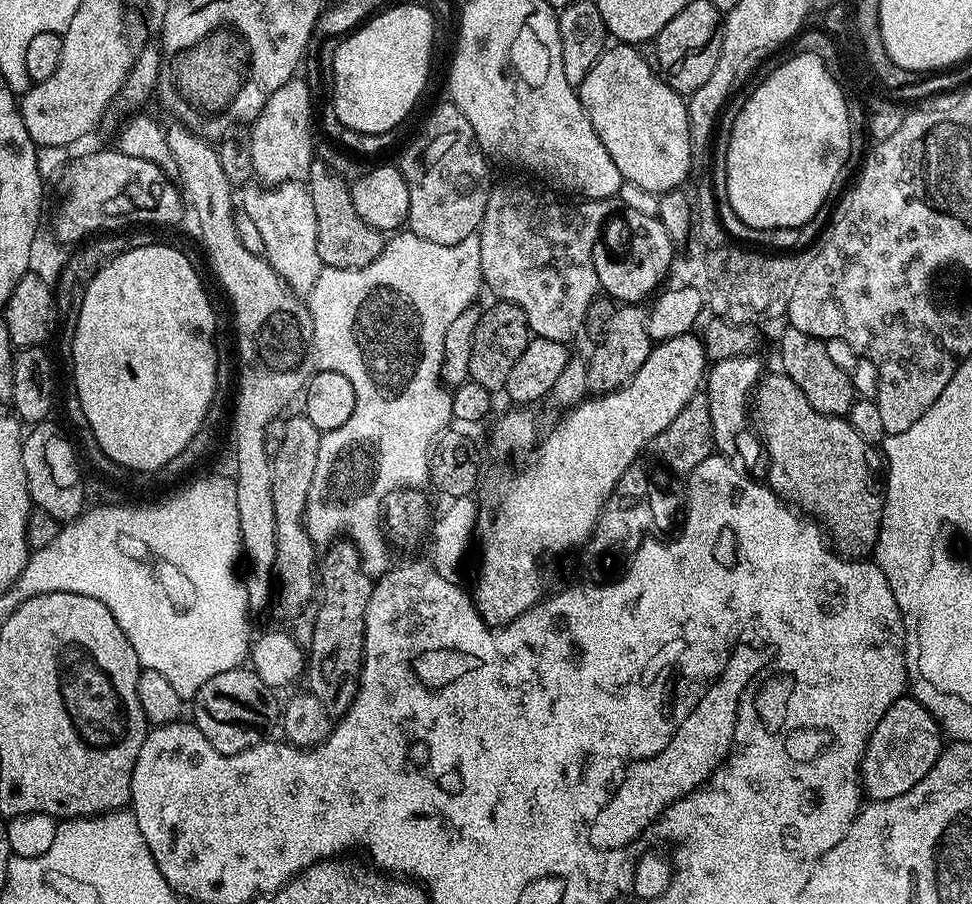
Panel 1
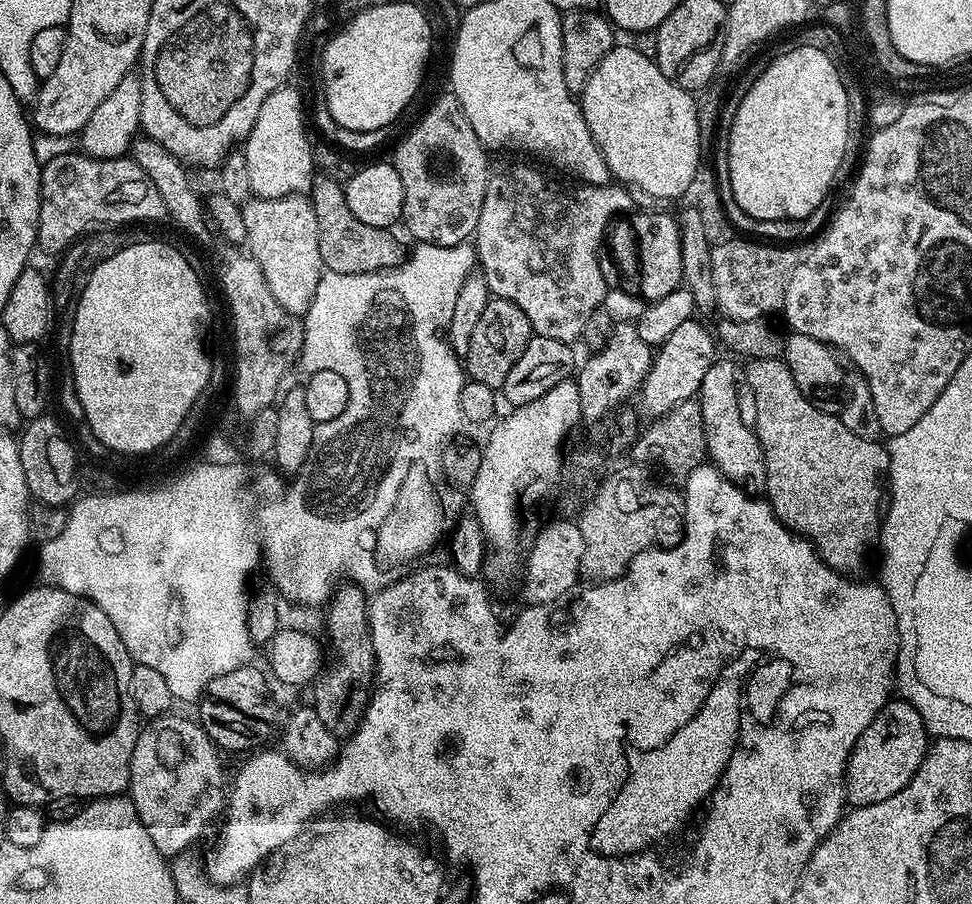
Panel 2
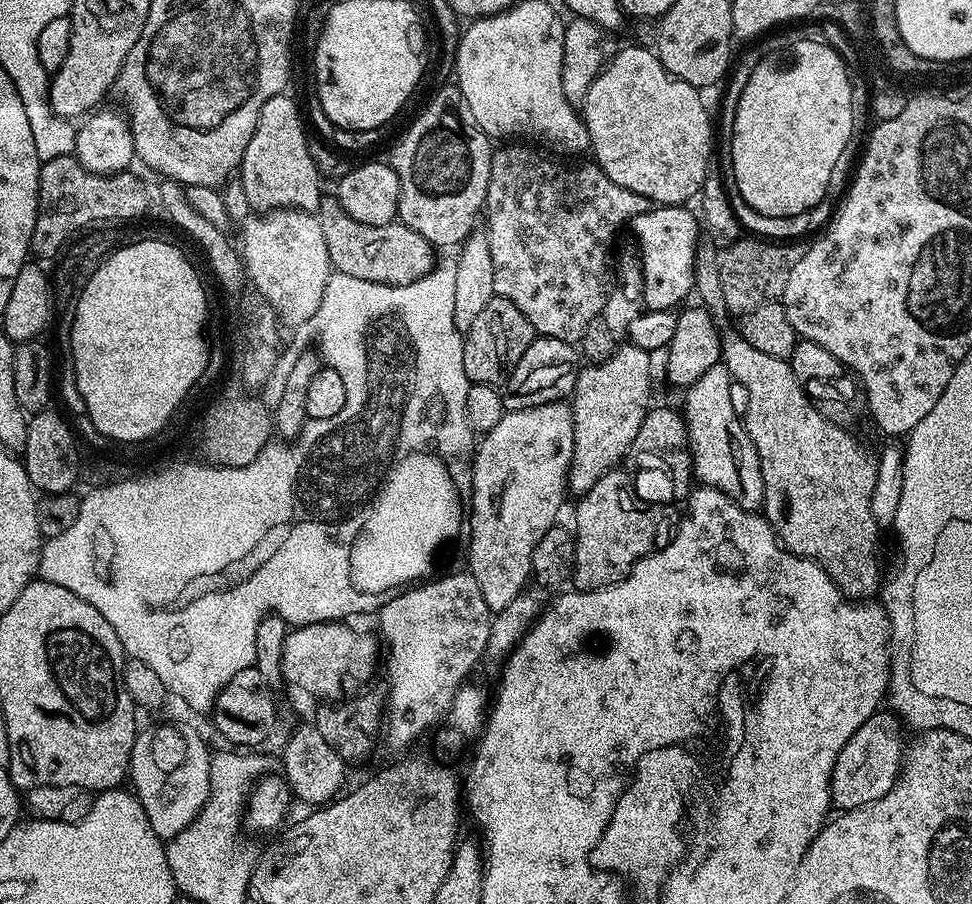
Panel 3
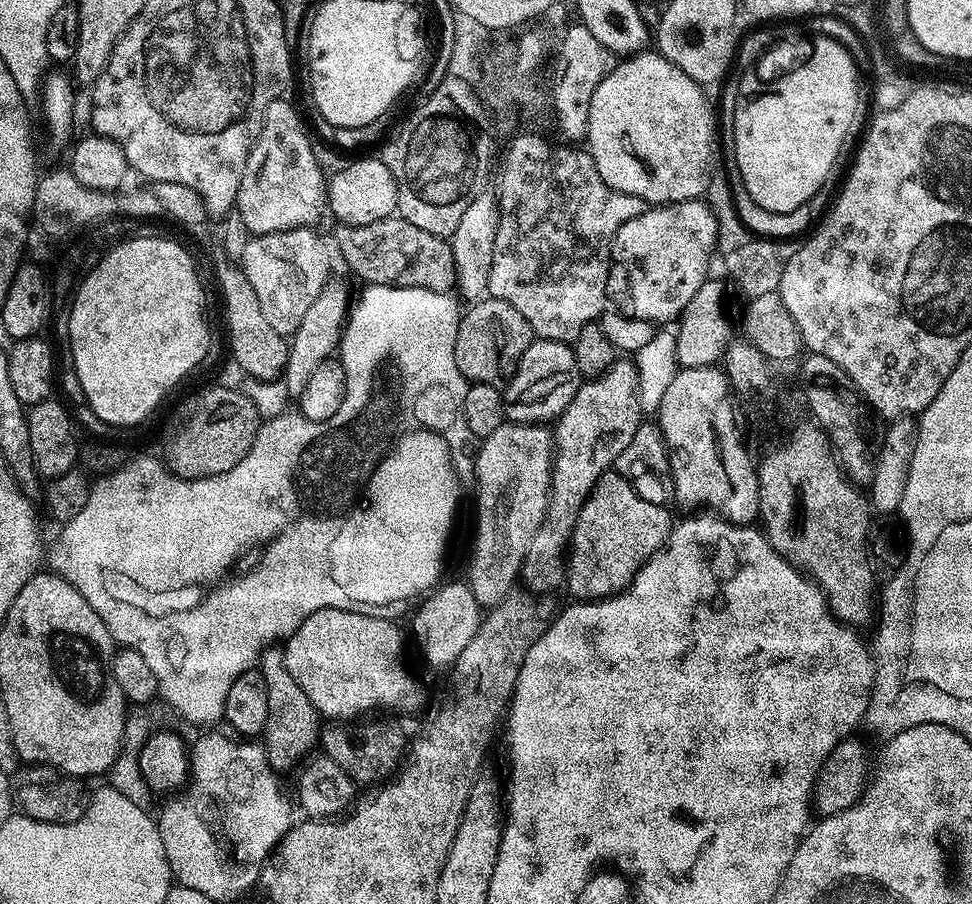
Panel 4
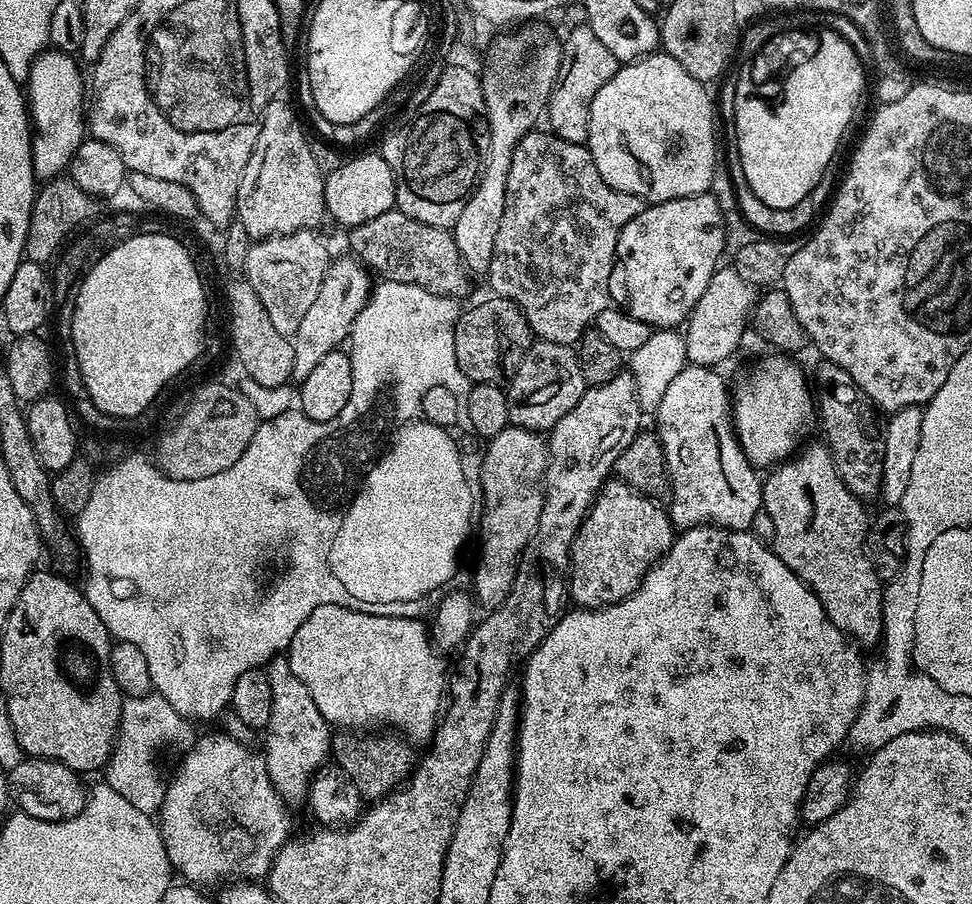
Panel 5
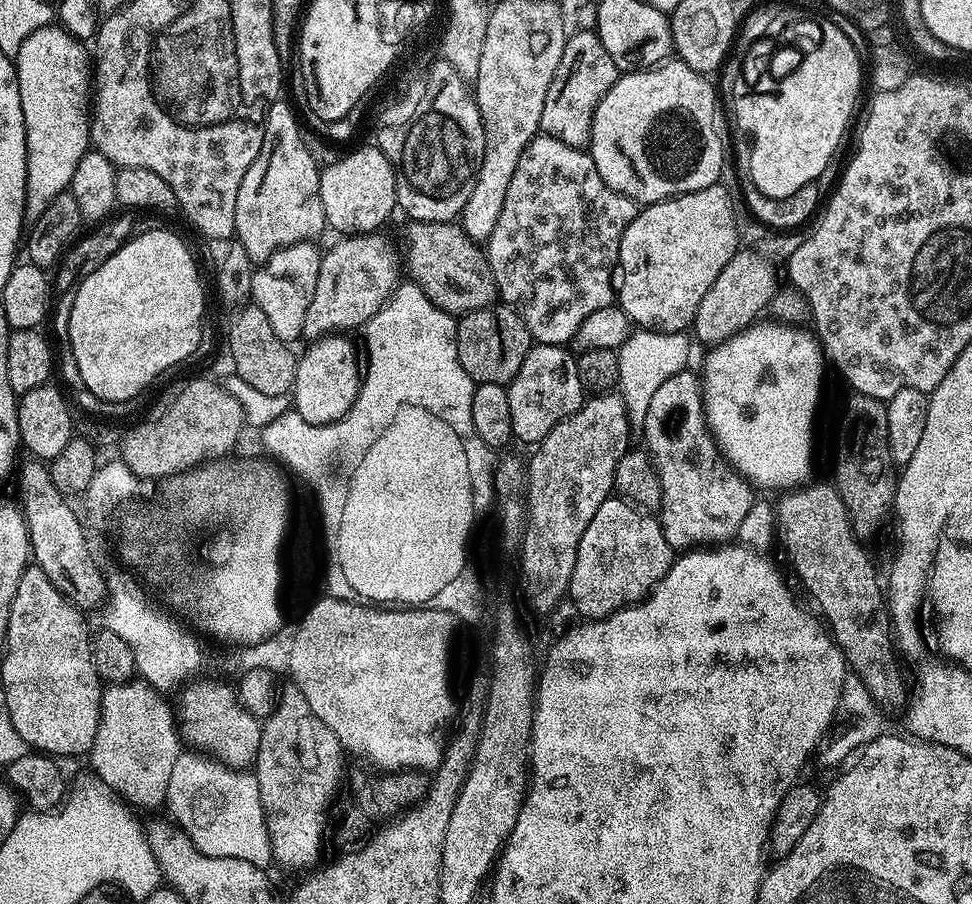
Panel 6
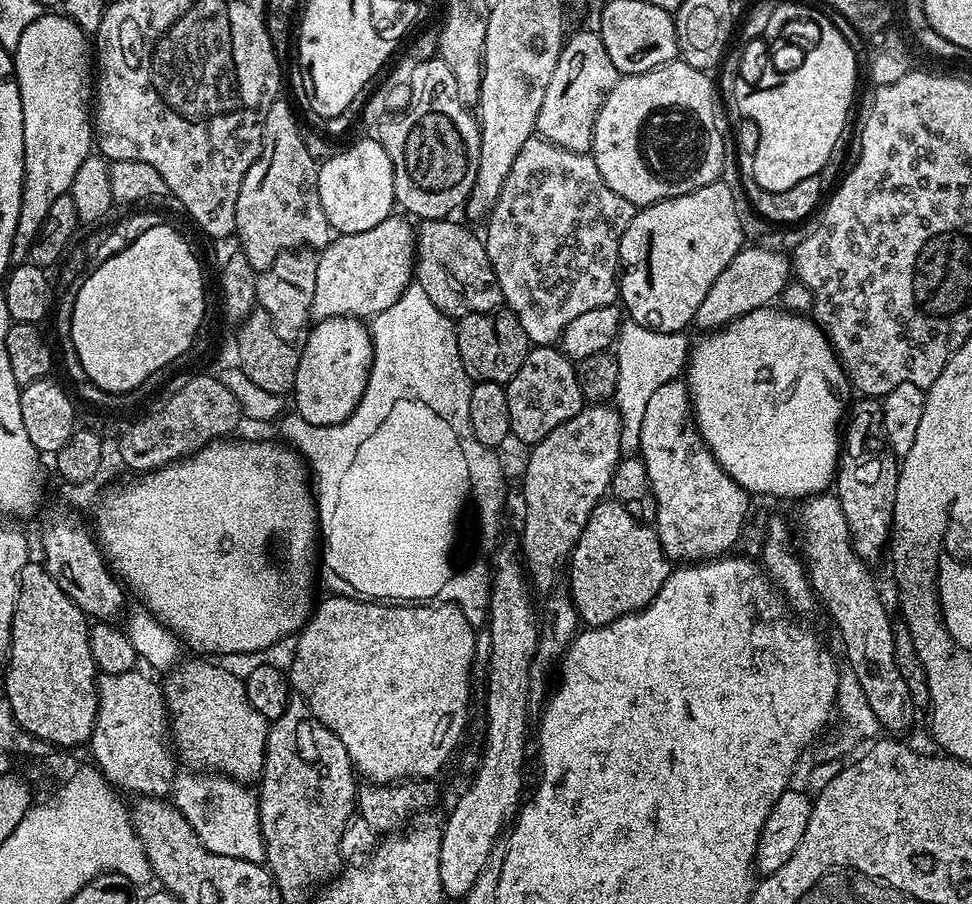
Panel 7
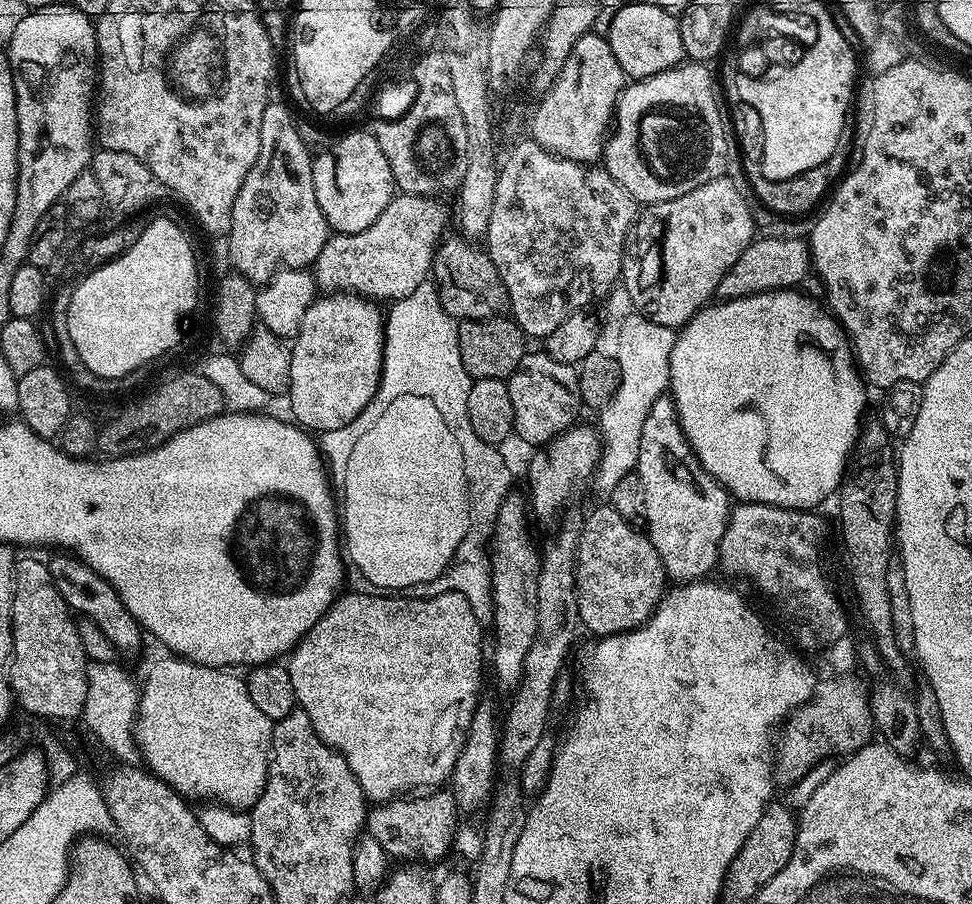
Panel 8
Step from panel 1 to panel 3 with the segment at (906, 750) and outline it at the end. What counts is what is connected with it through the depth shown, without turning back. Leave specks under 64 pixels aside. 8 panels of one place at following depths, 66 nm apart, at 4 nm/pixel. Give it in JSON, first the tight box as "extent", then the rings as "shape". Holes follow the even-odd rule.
{"extent":[832,710,906,812],"shape":[[[878,710],[842,746],[832,771],[832,802],[840,812],[849,812],[867,804],[878,802],[900,777],[900,769],[906,755],[905,725],[891,710]]]}

